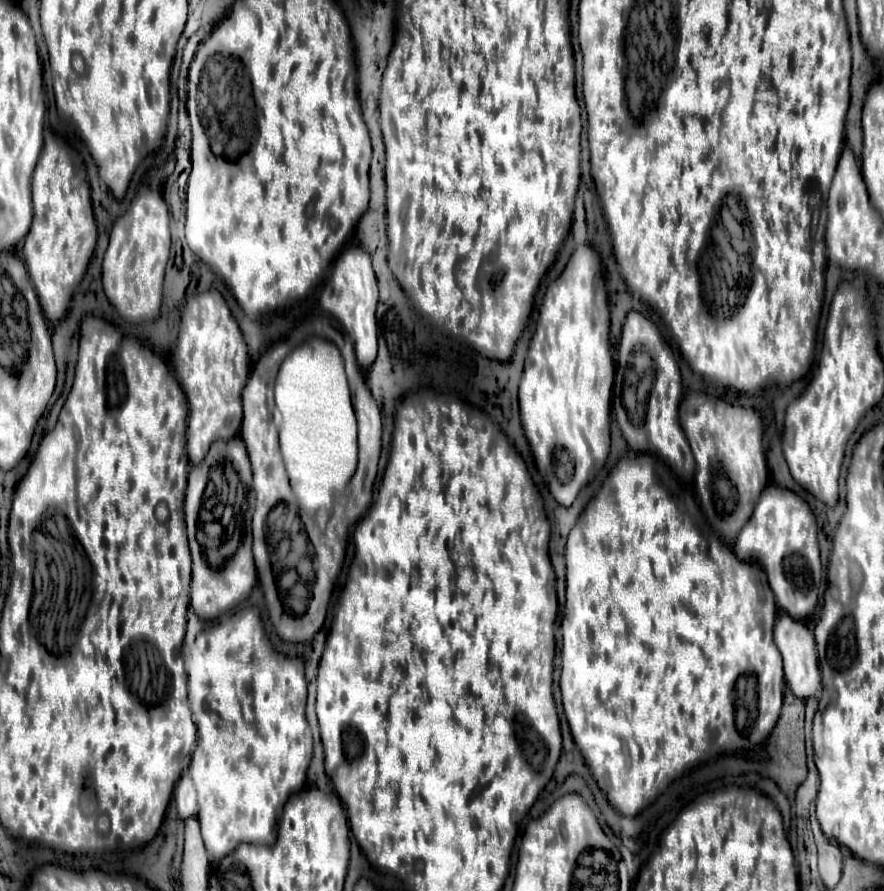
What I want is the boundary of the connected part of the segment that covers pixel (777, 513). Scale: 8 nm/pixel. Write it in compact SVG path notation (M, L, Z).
M769 485L755 505L755 513L739 531L735 541L735 555L739 559L757 559L769 579L777 605L795 619L805 619L819 599L821 563L817 543L817 521L809 505L793 491L779 485Z

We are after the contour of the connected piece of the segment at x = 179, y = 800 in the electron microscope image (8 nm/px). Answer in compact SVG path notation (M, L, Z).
M189 773L181 775L181 779L175 787L173 799L175 799L175 805L177 805L177 811L179 811L181 819L197 815L197 793L195 793L195 787L193 787L193 781L191 781Z

